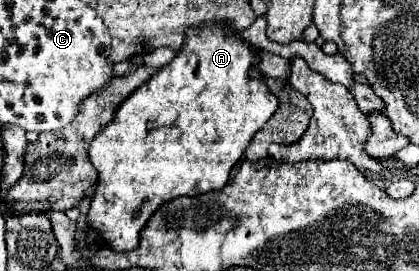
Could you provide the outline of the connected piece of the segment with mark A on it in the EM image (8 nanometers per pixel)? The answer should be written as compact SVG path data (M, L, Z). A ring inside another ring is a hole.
M205 25L201 29L189 29L187 31L185 45L179 49L177 57L171 63L167 63L163 69L159 69L137 91L133 91L127 97L127 101L123 101L121 107L117 109L115 119L91 143L89 159L91 159L93 167L97 169L97 189L95 189L95 195L91 199L89 213L87 213L87 227L89 227L87 243L103 243L103 245L107 245L113 251L137 249L139 247L139 239L141 239L141 231L145 229L149 217L159 209L159 205L163 205L163 203L167 203L167 201L171 201L175 197L183 197L183 195L201 195L201 193L207 193L207 191L219 191L219 189L223 189L227 185L233 165L239 159L243 159L243 153L245 153L249 141L253 139L253 135L259 129L263 129L263 125L275 113L275 107L277 107L277 97L269 93L265 81L261 77L257 77L257 75L251 75L255 71L255 63L257 61L259 61L259 51L253 49L251 45L247 45L245 41L241 41L237 31L233 31L231 27L223 27L223 25L209 25L207 27Z

